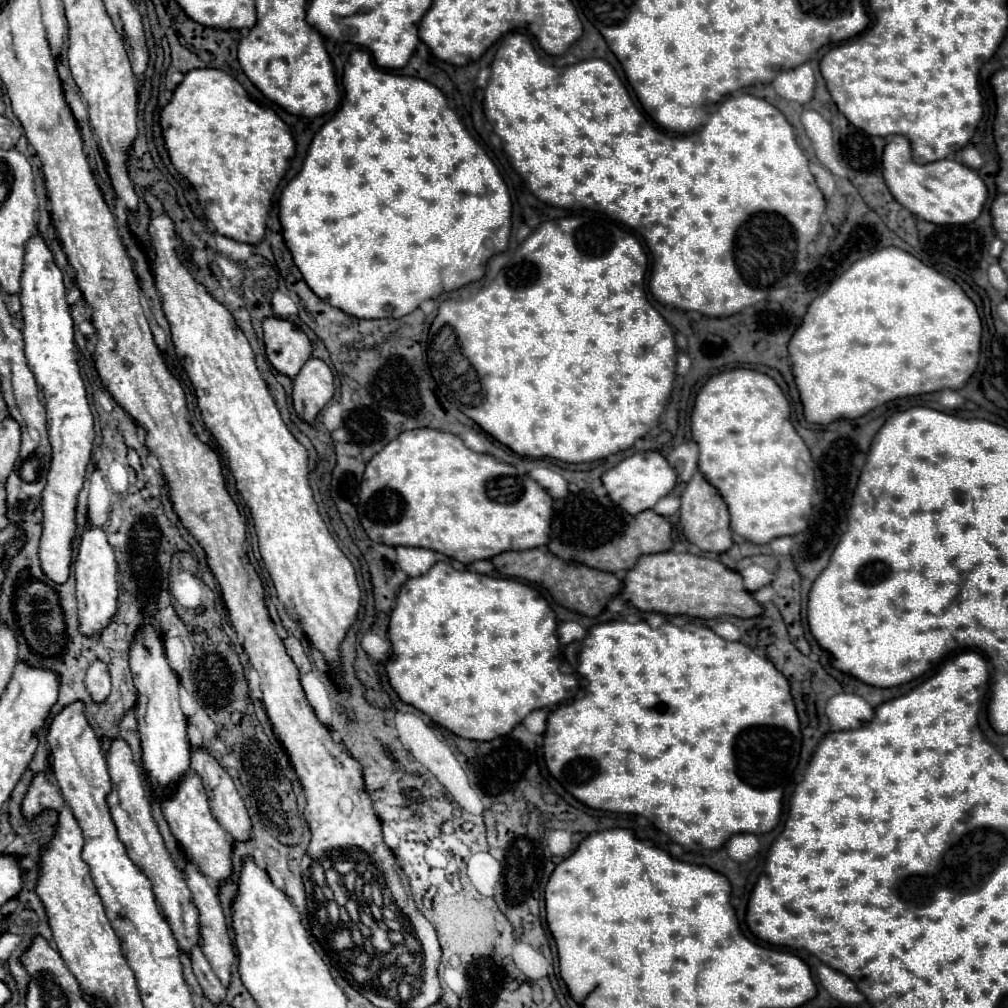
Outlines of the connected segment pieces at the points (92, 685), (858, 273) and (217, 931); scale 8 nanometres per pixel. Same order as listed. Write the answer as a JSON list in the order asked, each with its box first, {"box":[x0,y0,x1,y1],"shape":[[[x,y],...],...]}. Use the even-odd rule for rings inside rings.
[{"box":[85,661,111,701],"shape":[[[95,661],[89,669],[87,669],[87,677],[85,677],[85,683],[87,683],[87,691],[91,693],[93,701],[105,701],[109,691],[111,691],[111,677],[109,677],[109,671],[105,667],[103,661]]]},{"box":[787,247,981,425],"shape":[[[885,247],[867,257],[861,257],[857,263],[853,263],[837,281],[831,283],[831,287],[821,297],[811,301],[811,305],[807,307],[807,313],[803,317],[803,323],[791,335],[791,341],[787,345],[789,359],[791,359],[791,371],[793,371],[795,385],[797,385],[801,403],[803,403],[805,419],[811,423],[817,423],[817,425],[829,425],[839,419],[863,417],[871,409],[875,409],[887,401],[899,399],[899,397],[923,395],[923,393],[933,393],[933,391],[941,391],[941,389],[961,389],[969,381],[973,371],[977,369],[979,347],[981,347],[981,319],[977,315],[977,307],[973,305],[973,301],[967,299],[967,295],[955,281],[951,281],[951,279],[943,277],[939,271],[923,265],[919,259],[901,251],[899,247]]]},{"box":[185,859,235,987],"shape":[[[187,859],[187,865],[185,865],[185,881],[191,889],[191,895],[193,895],[193,905],[199,909],[199,933],[201,933],[201,949],[207,957],[207,961],[211,963],[215,975],[221,979],[221,983],[227,987],[229,985],[229,969],[231,969],[231,963],[235,959],[235,953],[233,953],[233,947],[231,947],[231,939],[229,939],[229,933],[227,933],[227,921],[225,921],[225,915],[223,915],[223,909],[219,905],[219,899],[217,899],[217,885],[213,883],[213,879],[209,879],[207,875],[201,873],[201,869],[191,861]]]}]

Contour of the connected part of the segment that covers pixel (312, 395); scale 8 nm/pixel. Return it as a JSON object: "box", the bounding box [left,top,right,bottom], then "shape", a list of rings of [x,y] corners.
{"box":[291,357,335,425],"shape":[[[311,357],[293,381],[291,397],[297,417],[313,425],[317,421],[319,411],[329,403],[333,393],[335,383],[331,369],[321,359]]]}

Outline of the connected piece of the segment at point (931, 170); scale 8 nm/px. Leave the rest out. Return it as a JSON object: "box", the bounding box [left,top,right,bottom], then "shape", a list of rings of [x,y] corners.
{"box":[883,135,987,225],"shape":[[[903,135],[891,137],[883,149],[883,179],[899,205],[919,219],[935,225],[971,223],[979,217],[987,201],[987,187],[977,173],[953,159],[941,159],[925,165],[915,163],[911,159],[909,141]]]}

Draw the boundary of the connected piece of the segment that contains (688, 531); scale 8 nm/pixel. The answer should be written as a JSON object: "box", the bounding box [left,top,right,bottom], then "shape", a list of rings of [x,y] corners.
{"box":[679,471,733,555],"shape":[[[695,471],[695,475],[691,477],[691,481],[685,485],[685,489],[681,493],[679,523],[681,523],[683,533],[689,539],[689,543],[697,545],[703,553],[721,555],[721,553],[725,553],[733,545],[731,531],[729,531],[729,513],[727,513],[727,507],[725,507],[721,495],[717,493],[717,489],[711,487],[703,479],[703,475],[699,471]]]}

